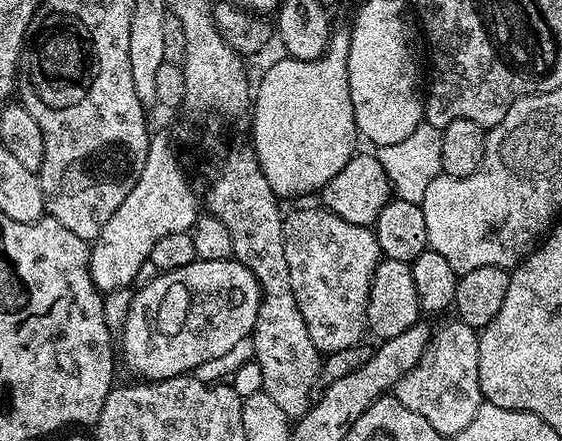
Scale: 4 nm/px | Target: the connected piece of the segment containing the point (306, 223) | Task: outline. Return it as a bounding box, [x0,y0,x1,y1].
[282,206,383,353]

